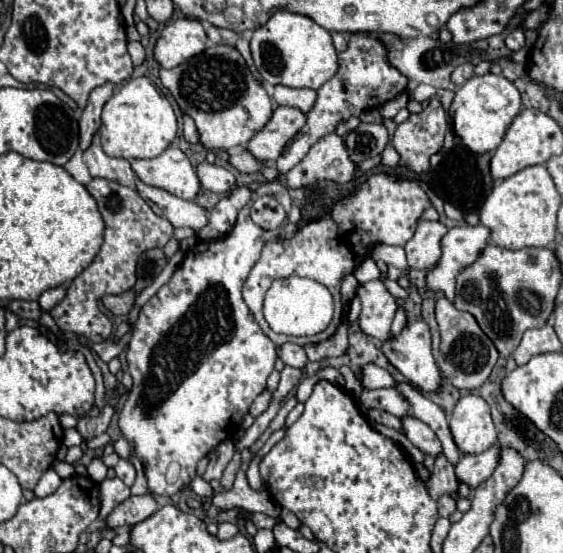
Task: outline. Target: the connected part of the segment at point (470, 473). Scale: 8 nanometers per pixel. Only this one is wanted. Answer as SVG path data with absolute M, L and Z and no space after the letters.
M492 446L490 450L476 454L476 456L462 456L462 460L456 464L456 478L460 484L466 484L470 490L474 490L480 482L490 478L494 472L494 466L498 466L498 454L500 448Z

